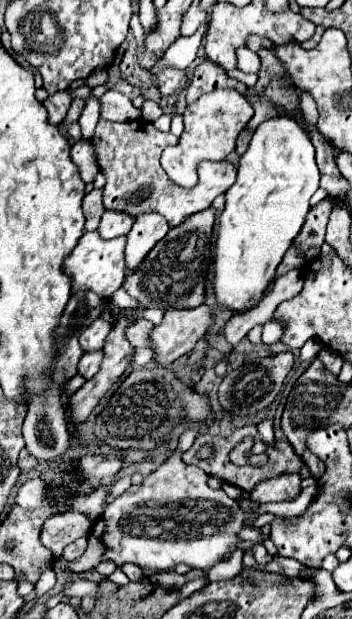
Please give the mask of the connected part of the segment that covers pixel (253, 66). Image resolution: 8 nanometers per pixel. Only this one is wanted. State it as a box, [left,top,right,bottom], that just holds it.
[237,48,261,74]

